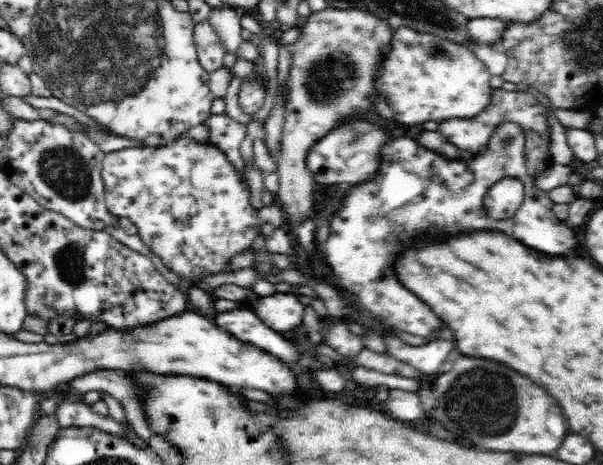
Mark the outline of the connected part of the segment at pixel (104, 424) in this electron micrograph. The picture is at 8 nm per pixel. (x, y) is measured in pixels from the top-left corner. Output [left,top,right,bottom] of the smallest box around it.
[54,399,148,447]

